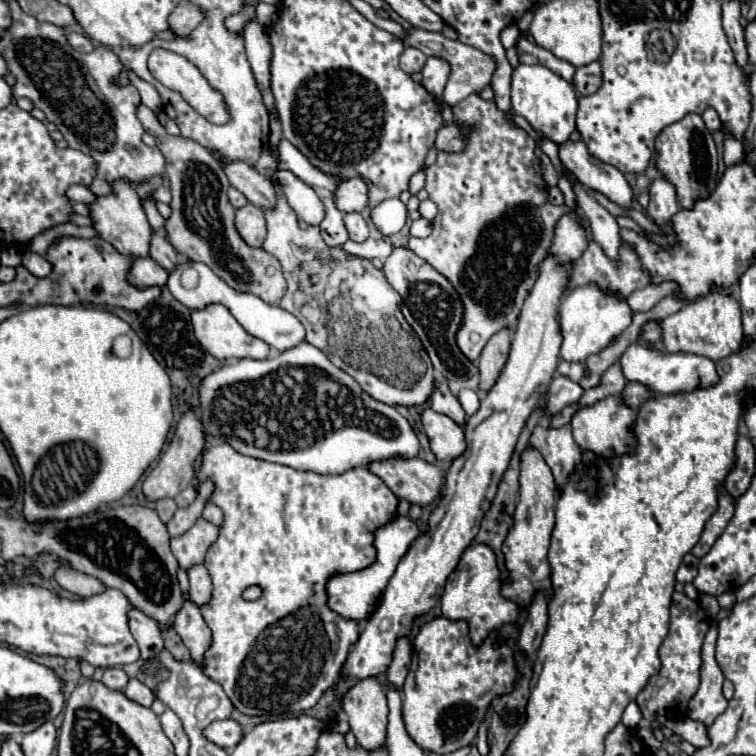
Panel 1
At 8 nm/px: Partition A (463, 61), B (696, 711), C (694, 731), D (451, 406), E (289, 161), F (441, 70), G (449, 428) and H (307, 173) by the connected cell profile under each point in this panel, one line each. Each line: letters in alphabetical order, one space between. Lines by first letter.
A
B
C
D
E H
F
G

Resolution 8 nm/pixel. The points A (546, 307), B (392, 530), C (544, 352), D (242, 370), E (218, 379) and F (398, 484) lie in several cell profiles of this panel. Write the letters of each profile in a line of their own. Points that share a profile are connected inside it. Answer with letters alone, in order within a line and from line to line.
A C
B
D E
F

